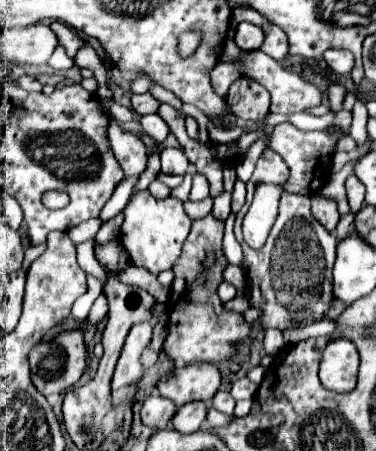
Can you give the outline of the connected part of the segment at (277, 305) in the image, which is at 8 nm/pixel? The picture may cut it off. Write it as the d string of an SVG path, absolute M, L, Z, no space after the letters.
M284 191L280 197L280 207L278 207L278 217L276 223L268 235L268 241L264 245L264 249L252 249L248 245L242 245L244 249L244 269L246 269L246 277L248 277L248 291L258 295L258 301L252 303L252 307L260 307L262 309L262 323L264 327L276 327L276 329L286 329L286 327L294 327L296 321L300 325L308 325L318 321L330 301L332 301L332 265L334 265L334 257L336 257L336 237L332 237L332 233L328 233L310 213L310 197L306 195L298 195L298 193L290 193Z

